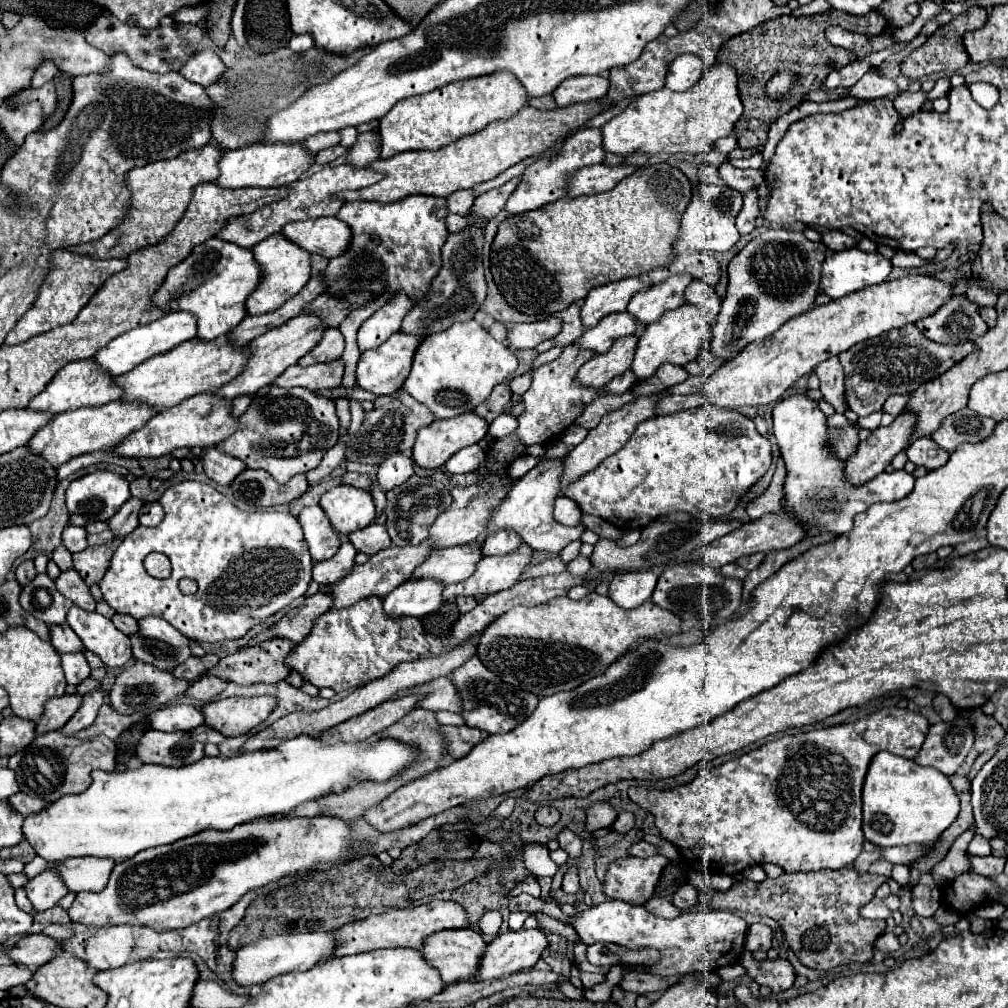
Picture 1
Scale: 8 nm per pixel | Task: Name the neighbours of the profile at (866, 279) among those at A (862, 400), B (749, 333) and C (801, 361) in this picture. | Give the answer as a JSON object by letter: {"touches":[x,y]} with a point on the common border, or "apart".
{"A":"apart","B":{"touches":[820,273]},"C":{"touches":[860,290]}}

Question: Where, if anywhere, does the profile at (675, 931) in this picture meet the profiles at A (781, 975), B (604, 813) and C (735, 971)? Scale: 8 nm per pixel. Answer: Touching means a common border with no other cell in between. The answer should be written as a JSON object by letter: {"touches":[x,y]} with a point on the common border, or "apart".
{"A":{"touches":[740,954]},"B":"apart","C":{"touches":[725,965]}}

